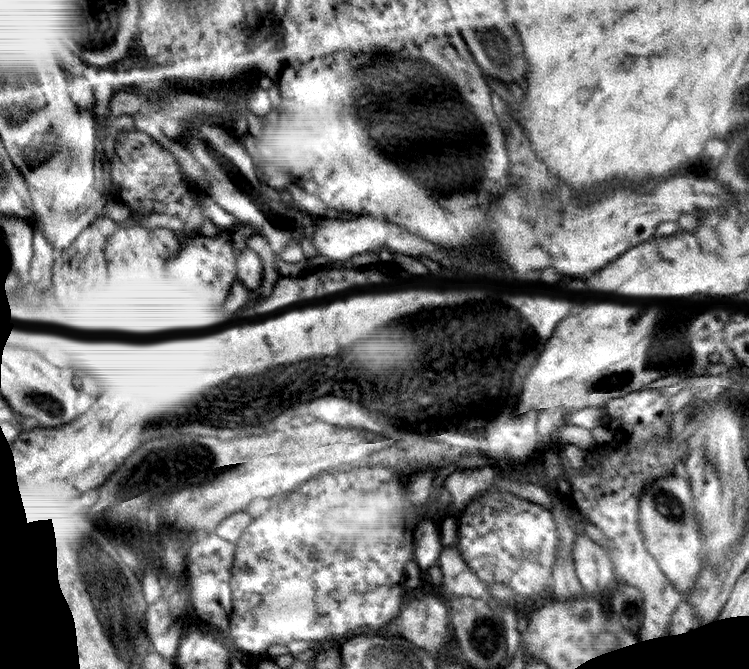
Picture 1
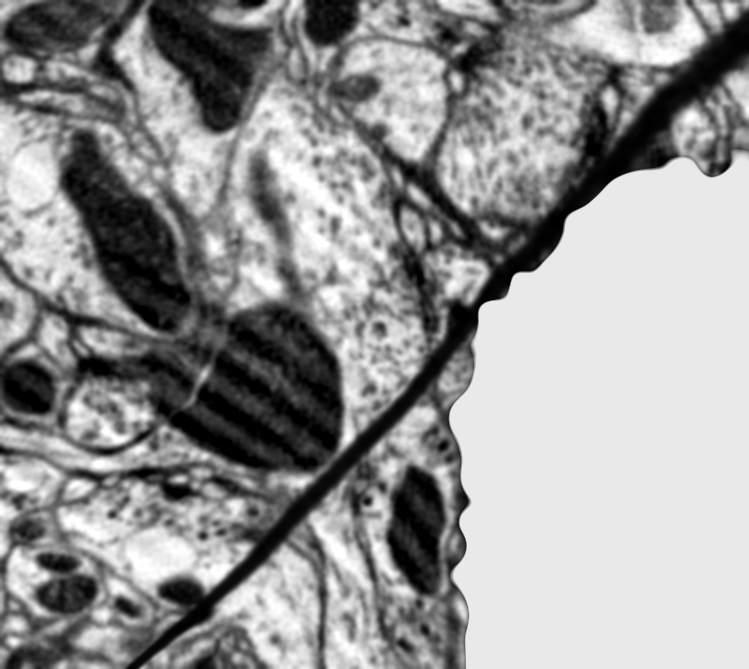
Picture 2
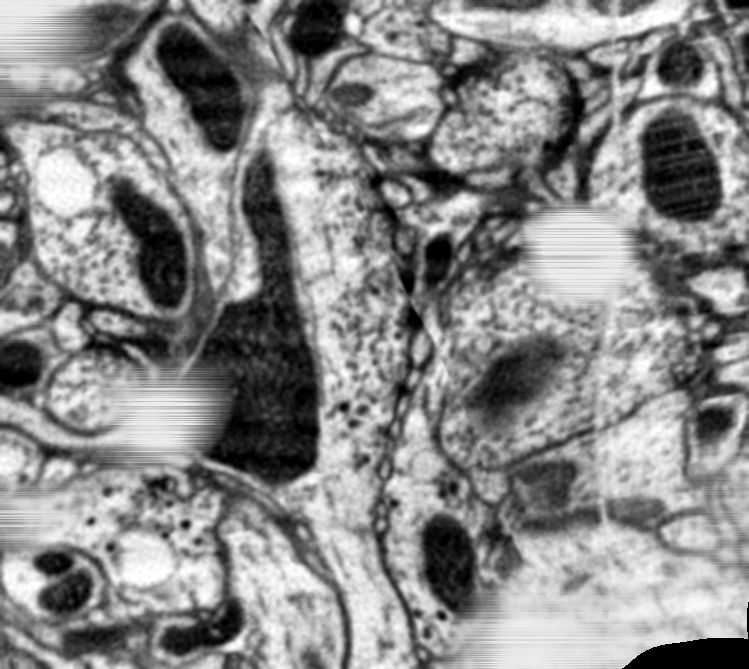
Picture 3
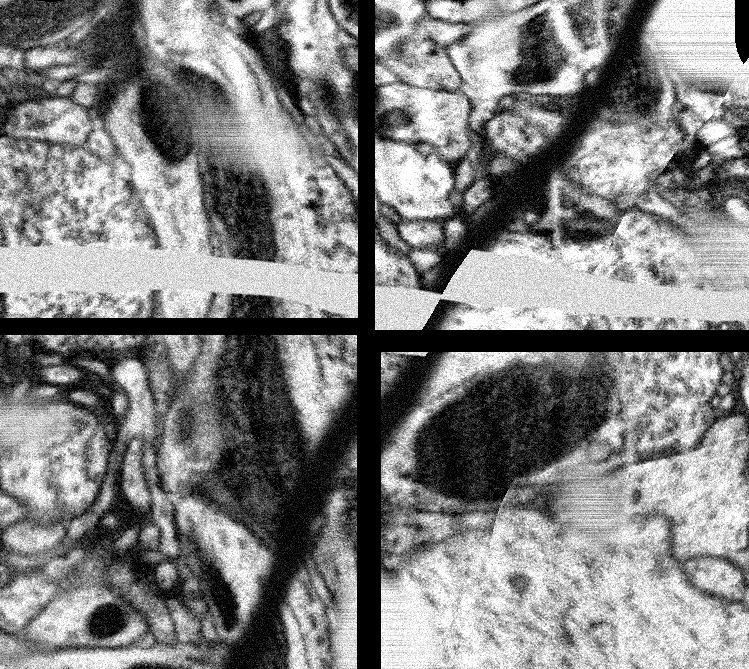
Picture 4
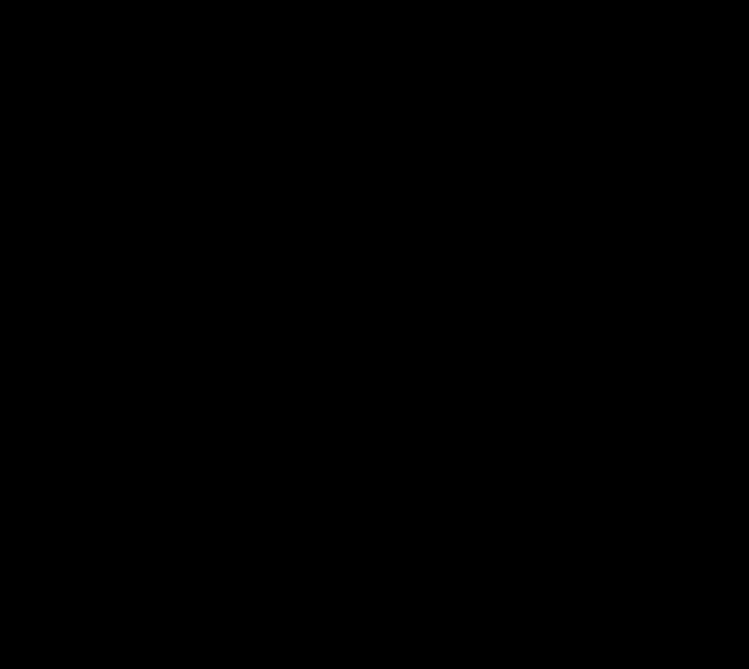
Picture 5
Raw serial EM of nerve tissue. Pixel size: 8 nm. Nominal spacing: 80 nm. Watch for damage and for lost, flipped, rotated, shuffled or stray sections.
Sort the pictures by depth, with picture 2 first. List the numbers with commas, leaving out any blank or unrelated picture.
2, 3, 1, 4

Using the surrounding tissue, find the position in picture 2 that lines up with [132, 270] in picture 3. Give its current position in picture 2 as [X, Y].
[98, 271]

